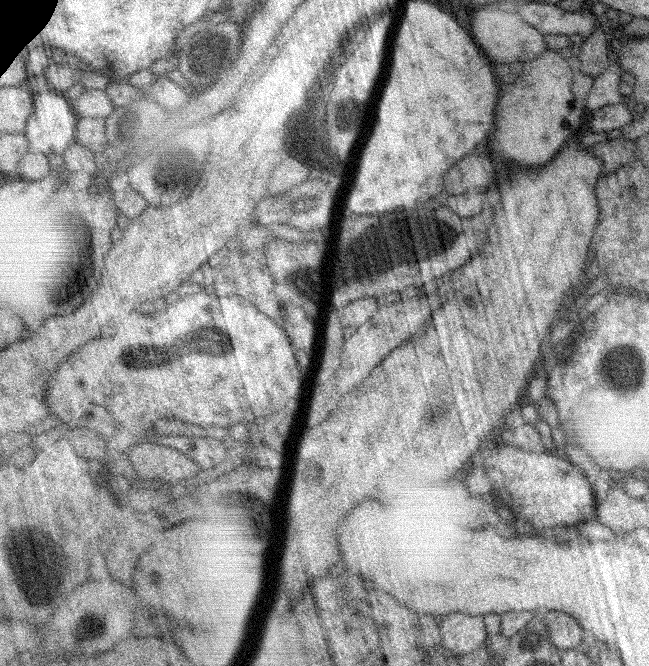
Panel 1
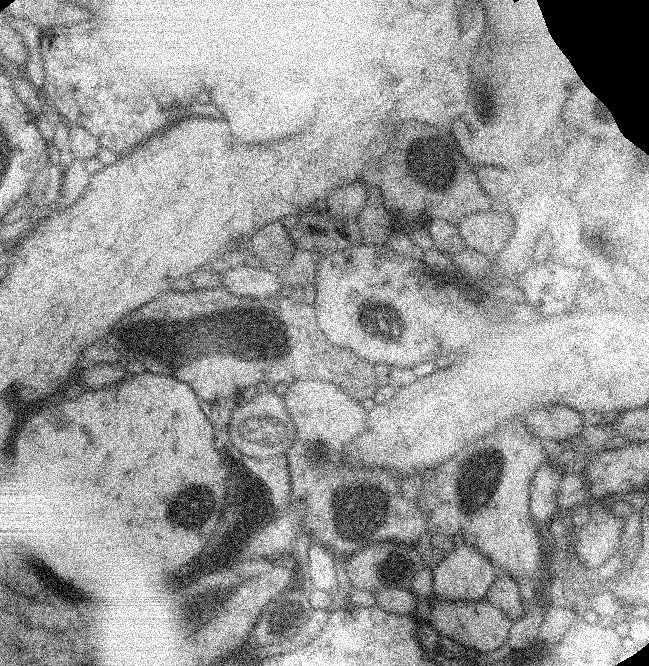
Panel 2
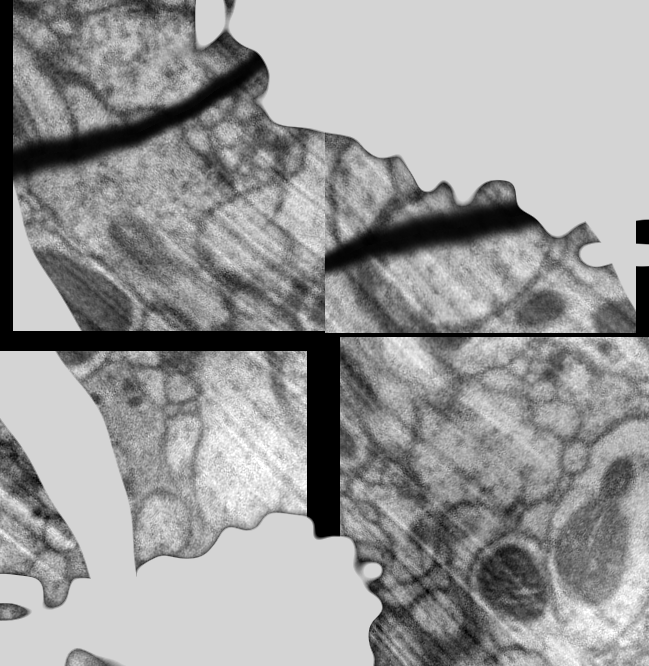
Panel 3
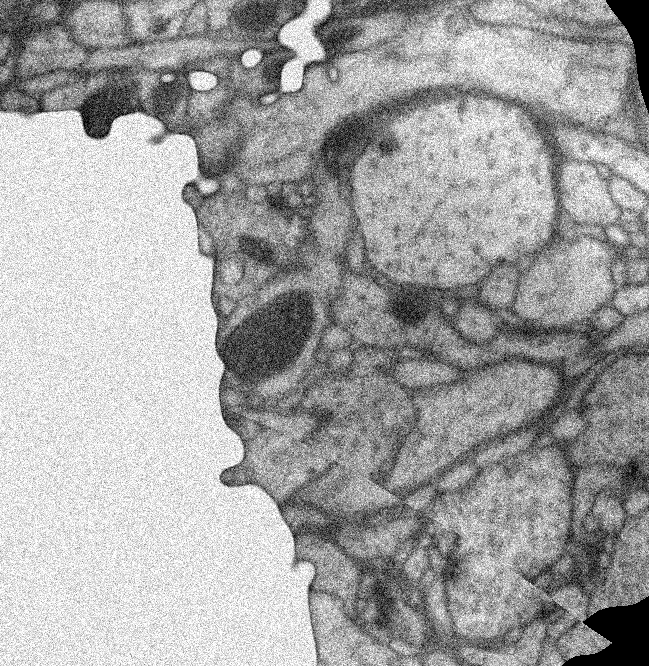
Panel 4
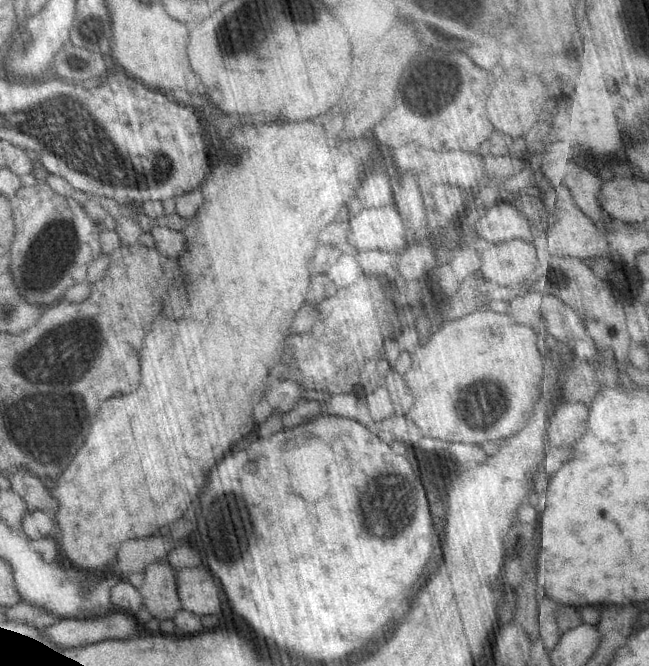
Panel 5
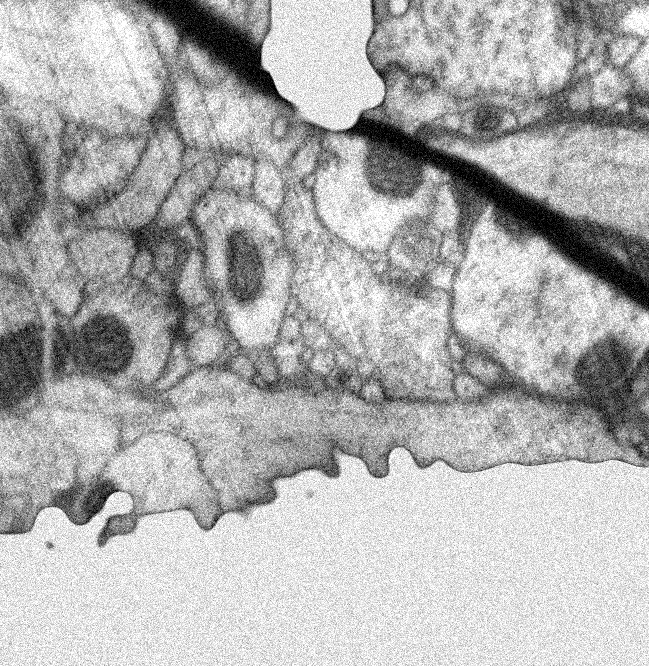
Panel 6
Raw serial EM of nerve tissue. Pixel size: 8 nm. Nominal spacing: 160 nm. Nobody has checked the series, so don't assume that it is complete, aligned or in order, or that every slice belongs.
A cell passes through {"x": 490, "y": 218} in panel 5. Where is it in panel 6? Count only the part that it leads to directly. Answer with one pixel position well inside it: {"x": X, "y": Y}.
{"x": 235, "y": 174}

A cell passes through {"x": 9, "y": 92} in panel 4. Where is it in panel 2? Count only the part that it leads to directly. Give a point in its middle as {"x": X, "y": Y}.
{"x": 559, "y": 423}

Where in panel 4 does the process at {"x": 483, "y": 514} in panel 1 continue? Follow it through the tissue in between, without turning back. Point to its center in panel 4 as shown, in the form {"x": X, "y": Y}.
{"x": 322, "y": 563}

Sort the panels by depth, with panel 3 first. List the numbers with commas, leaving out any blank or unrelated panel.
3, 4, 1, 2, 6, 5

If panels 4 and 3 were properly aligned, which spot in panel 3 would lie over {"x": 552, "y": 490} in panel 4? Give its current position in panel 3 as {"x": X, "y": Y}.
{"x": 136, "y": 34}

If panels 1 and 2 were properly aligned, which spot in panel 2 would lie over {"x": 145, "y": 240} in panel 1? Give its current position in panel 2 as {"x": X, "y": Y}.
{"x": 397, "y": 466}

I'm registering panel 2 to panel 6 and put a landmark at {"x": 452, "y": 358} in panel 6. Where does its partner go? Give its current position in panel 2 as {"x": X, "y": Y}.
{"x": 157, "y": 366}

